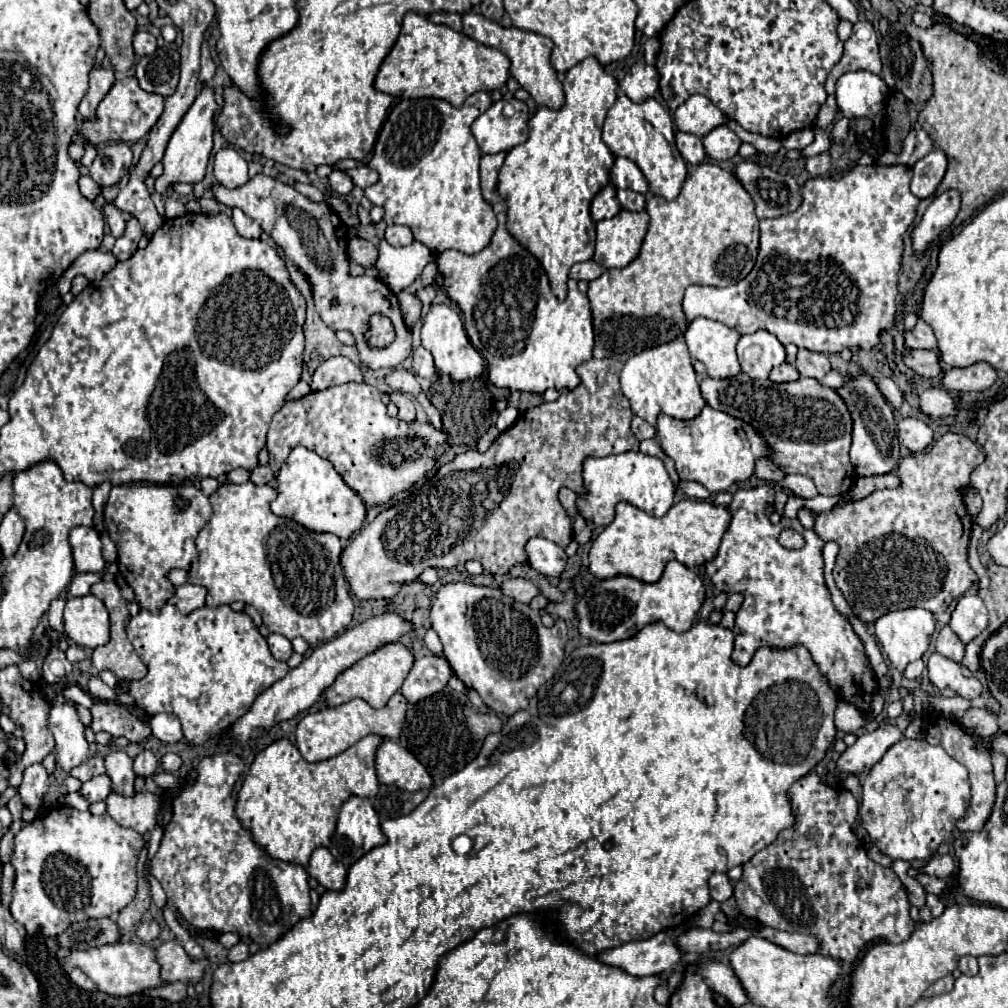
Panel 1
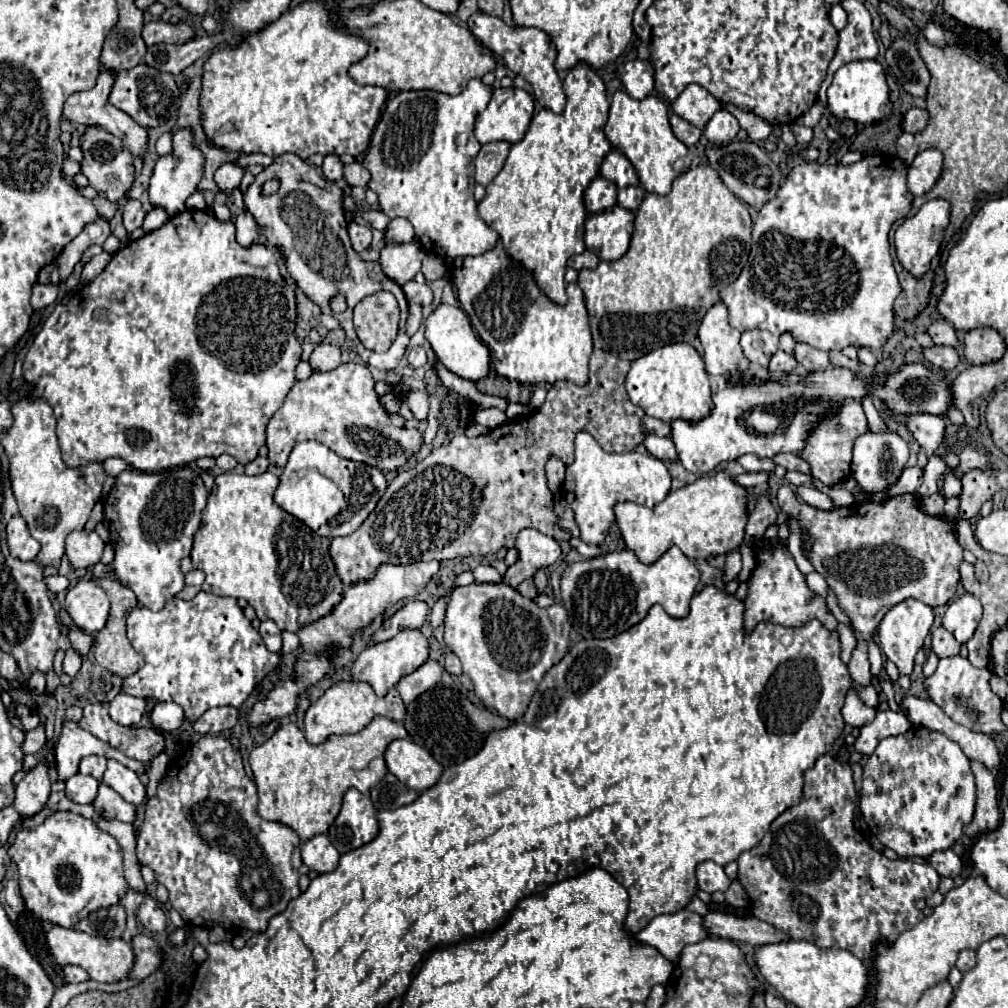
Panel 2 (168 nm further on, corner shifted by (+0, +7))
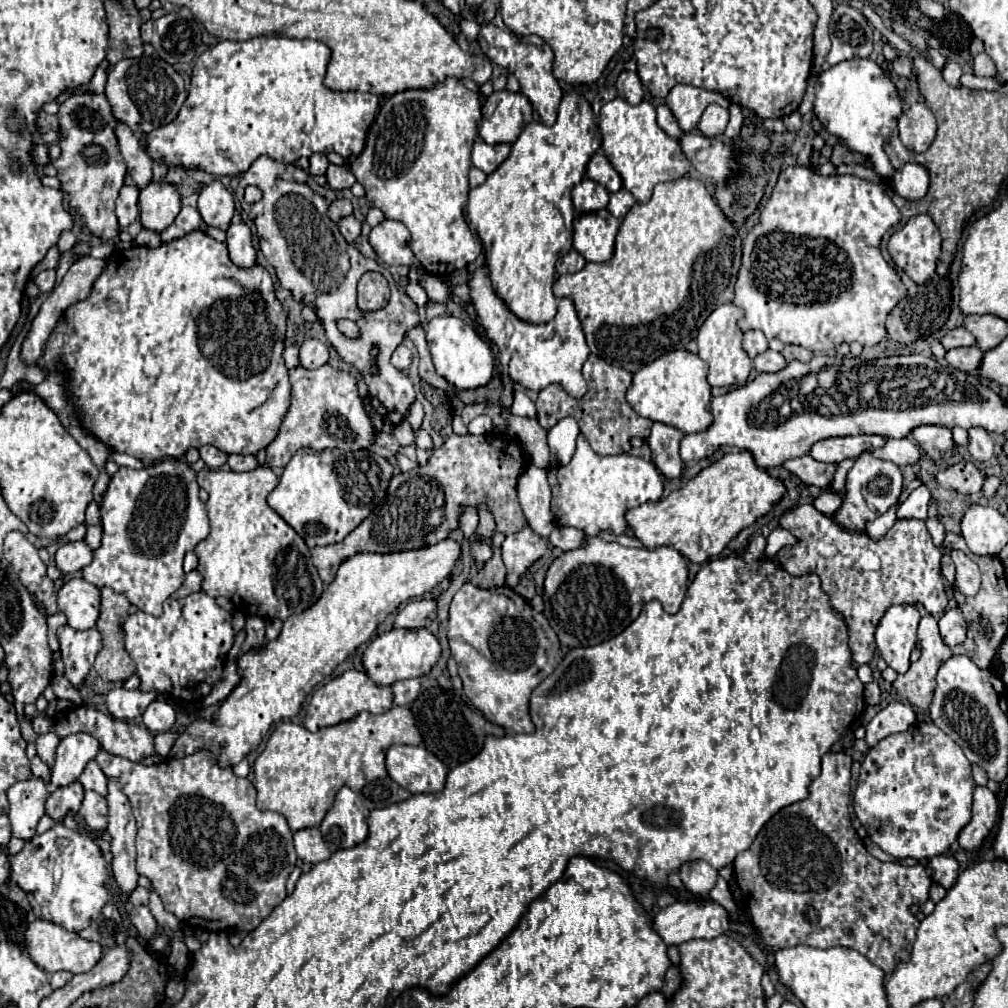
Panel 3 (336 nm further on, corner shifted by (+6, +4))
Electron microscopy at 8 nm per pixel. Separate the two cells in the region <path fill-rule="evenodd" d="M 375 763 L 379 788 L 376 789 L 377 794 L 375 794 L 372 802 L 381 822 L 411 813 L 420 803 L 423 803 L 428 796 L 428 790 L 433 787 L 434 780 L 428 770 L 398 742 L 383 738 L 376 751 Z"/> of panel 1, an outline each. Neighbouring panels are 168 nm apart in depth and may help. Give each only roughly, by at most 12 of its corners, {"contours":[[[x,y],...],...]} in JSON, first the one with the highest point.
{"contours":[[[383,738],[379,784],[409,793],[433,787],[428,770],[398,742]],[[379,784],[372,802],[381,822],[408,815],[428,796]]]}

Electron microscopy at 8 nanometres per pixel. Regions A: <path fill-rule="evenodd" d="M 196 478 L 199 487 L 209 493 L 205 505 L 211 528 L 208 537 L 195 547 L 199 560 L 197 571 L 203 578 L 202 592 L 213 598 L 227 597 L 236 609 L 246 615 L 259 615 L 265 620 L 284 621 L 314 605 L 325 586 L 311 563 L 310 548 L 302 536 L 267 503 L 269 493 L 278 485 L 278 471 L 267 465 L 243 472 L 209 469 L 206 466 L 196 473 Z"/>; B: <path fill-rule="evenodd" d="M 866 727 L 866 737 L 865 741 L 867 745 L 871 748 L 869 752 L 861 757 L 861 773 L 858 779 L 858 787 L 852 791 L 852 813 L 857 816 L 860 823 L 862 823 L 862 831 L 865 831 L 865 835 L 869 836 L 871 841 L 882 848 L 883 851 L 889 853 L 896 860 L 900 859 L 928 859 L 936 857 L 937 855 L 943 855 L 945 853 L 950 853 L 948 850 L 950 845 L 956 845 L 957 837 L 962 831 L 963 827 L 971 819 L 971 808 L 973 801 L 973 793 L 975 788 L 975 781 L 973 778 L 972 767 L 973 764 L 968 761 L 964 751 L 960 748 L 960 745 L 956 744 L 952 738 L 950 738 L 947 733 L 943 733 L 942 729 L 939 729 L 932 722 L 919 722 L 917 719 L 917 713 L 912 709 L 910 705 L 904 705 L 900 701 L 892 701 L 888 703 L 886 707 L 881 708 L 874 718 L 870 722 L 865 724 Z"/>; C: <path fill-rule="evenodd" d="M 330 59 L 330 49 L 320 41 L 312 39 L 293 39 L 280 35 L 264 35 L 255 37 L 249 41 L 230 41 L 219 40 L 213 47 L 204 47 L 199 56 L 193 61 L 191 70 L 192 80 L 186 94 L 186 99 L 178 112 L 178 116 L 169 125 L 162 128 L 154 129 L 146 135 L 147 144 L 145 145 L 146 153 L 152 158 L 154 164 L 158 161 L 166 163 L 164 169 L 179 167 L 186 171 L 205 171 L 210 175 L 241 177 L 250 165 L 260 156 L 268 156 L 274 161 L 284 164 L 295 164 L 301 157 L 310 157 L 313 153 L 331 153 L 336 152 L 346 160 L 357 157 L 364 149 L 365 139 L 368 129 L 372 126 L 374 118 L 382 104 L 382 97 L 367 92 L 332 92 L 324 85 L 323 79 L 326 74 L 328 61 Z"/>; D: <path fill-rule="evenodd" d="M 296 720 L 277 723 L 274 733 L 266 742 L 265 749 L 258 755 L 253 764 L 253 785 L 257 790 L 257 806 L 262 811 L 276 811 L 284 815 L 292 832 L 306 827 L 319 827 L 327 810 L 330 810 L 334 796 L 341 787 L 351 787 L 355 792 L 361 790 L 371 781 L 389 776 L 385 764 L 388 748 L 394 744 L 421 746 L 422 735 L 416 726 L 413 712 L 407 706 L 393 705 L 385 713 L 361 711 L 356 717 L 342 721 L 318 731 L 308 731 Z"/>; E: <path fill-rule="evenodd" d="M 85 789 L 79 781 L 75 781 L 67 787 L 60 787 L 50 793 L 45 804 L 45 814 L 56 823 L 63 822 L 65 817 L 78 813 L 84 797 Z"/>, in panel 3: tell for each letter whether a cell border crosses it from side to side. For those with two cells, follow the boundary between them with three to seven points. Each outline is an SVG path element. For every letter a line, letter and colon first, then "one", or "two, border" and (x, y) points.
A: one
B: two, border (918, 722), (915, 722), (905, 730), (884, 736), (874, 746), (870, 747)
C: one
D: one
E: one

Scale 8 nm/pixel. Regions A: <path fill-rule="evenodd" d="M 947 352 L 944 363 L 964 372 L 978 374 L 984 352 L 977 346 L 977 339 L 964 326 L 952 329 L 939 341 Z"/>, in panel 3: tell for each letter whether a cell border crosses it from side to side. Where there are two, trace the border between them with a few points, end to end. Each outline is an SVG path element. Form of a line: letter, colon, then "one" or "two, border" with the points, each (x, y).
A: two, border (976, 346), (957, 346), (947, 350)

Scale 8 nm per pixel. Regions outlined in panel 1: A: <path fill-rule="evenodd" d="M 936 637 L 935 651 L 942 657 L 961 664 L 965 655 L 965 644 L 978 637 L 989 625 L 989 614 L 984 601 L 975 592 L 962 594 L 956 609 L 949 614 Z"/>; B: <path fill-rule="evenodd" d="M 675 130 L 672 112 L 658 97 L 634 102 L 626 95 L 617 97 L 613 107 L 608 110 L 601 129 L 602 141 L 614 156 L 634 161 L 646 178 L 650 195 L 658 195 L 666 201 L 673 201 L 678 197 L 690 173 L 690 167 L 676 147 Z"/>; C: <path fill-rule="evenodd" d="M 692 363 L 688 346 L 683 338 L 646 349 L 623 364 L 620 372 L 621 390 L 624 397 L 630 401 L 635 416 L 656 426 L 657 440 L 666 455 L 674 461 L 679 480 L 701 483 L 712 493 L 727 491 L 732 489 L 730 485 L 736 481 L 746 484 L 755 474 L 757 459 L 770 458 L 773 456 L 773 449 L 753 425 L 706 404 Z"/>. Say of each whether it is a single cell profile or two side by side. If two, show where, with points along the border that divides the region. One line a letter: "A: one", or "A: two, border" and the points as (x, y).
A: two, border (945, 623), (954, 633), (965, 643)
B: one
C: two, border (706, 405), (696, 416), (688, 419), (675, 418), (661, 413), (656, 418), (655, 424)

